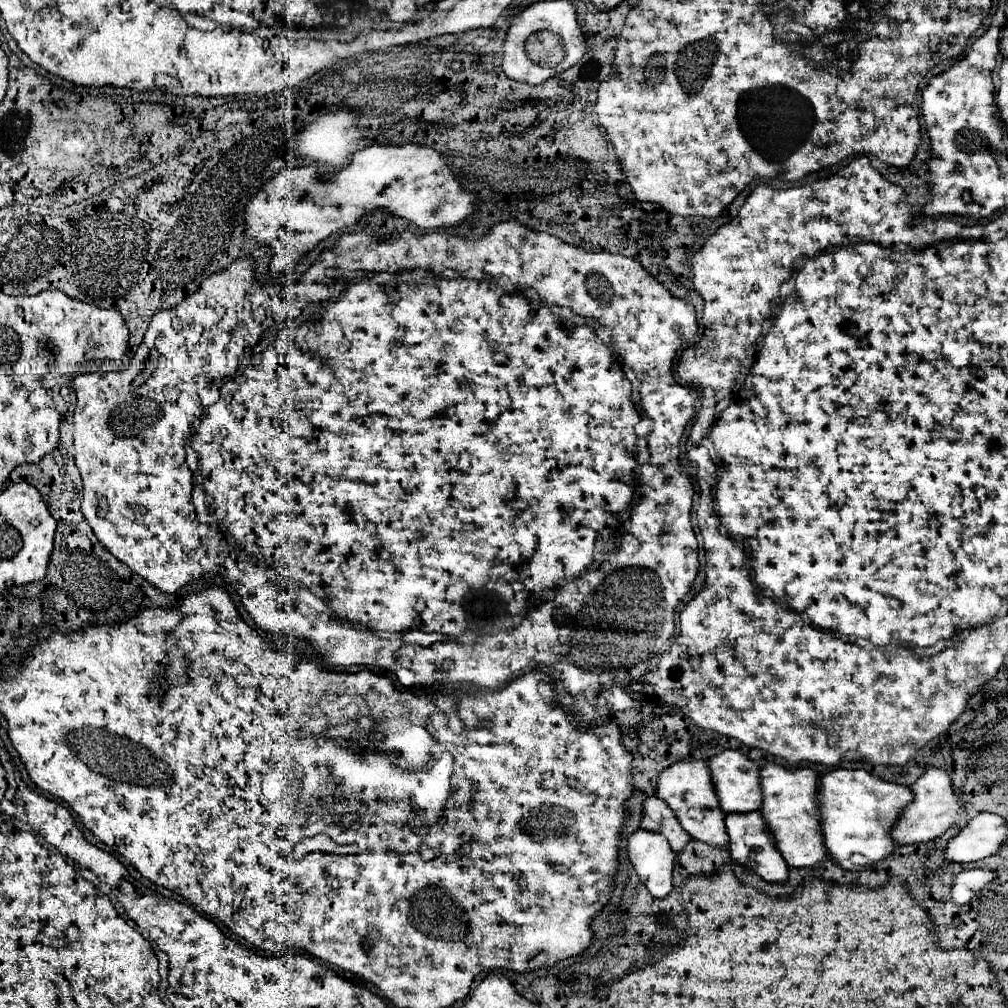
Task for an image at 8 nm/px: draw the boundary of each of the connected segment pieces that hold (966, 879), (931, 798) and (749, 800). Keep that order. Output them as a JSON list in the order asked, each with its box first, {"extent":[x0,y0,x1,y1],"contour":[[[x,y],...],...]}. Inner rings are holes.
[{"extent":[951,870,993,904],"contour":[[[965,870],[955,876],[951,884],[951,900],[955,904],[967,904],[987,882],[993,880],[993,872],[985,870]]]},{"extent":[891,768,961,846],"contour":[[[929,768],[915,784],[909,786],[909,790],[913,790],[913,802],[909,802],[909,806],[905,806],[905,810],[901,810],[903,814],[899,814],[897,822],[891,828],[891,838],[893,838],[895,846],[935,840],[947,828],[951,828],[959,818],[961,808],[955,800],[953,788],[951,788],[951,776],[945,770]]]},{"extent":[707,750,761,812],"contour":[[[725,750],[707,760],[711,770],[711,780],[715,786],[715,794],[719,798],[719,806],[723,812],[753,812],[761,806],[761,784],[759,784],[759,766],[749,760],[745,754],[737,750]]]}]

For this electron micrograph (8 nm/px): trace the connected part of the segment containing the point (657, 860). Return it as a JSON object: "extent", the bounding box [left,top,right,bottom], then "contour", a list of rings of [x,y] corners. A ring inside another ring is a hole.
{"extent":[627,830,675,898],"contour":[[[647,830],[633,832],[627,840],[627,856],[629,856],[629,862],[633,864],[639,880],[645,884],[645,888],[649,890],[651,896],[665,898],[673,890],[671,872],[673,872],[673,864],[675,864],[675,852],[669,848],[669,842],[661,834],[647,832]]]}

